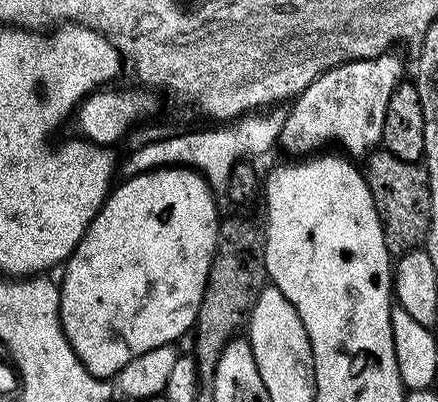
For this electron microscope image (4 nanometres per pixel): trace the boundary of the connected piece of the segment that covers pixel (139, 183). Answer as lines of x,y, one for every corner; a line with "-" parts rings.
158,168
145,174
126,177
119,183
112,187
107,199
100,206
99,213
91,220
85,234
79,239
79,244
67,257
65,267
62,269
62,271
64,270
63,280
61,279
59,284
59,321
63,327
65,338
69,342
69,346
73,346
73,354
77,354
77,358
83,363
85,370
89,370
89,374
104,378
114,378
121,369
129,366
129,362
133,362
133,358
137,358
137,354
145,354
145,350
153,350
157,346
175,344
187,331
188,335
195,328
201,298
205,294
209,270
217,250
221,223
219,208
215,205
216,193
205,177
200,172
194,172
192,168

